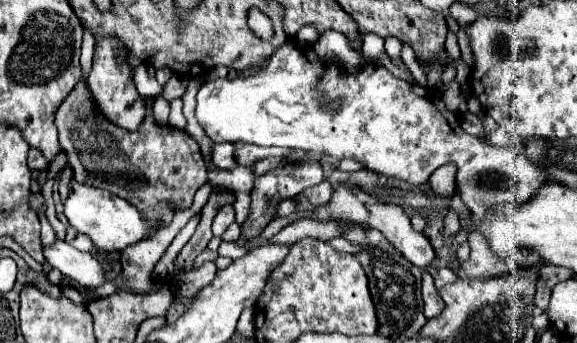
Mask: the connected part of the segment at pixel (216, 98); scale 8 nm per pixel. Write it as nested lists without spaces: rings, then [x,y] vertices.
[[[286,39],[284,45],[266,59],[266,65],[258,73],[204,83],[196,95],[196,101],[196,119],[206,135],[216,143],[246,141],[262,147],[292,147],[332,155],[336,159],[354,159],[362,163],[366,171],[406,181],[412,187],[426,185],[438,167],[454,163],[456,189],[474,221],[484,219],[494,205],[528,201],[536,187],[548,181],[540,167],[532,167],[520,139],[500,149],[488,145],[480,137],[468,135],[460,127],[458,115],[446,109],[442,97],[434,89],[426,91],[420,85],[410,85],[376,63],[348,65],[320,59],[312,47],[300,45],[296,39]]]

